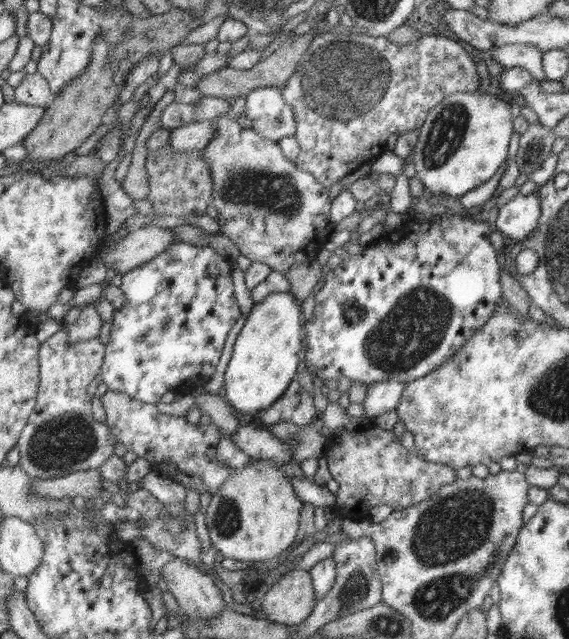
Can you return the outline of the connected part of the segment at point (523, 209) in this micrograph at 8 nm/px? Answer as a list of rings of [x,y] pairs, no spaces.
[[[519,193],[499,208],[493,229],[506,238],[507,244],[521,242],[536,231],[540,214],[541,205],[537,193]]]

